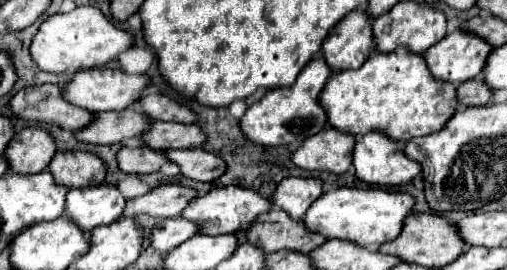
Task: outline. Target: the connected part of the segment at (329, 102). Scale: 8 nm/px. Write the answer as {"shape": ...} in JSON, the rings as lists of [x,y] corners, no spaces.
{"shape":[[[399,47],[391,53],[375,51],[359,69],[333,73],[321,93],[321,103],[335,129],[359,137],[369,131],[383,131],[399,143],[443,129],[459,107],[457,87],[435,79],[423,55],[407,47]]]}

